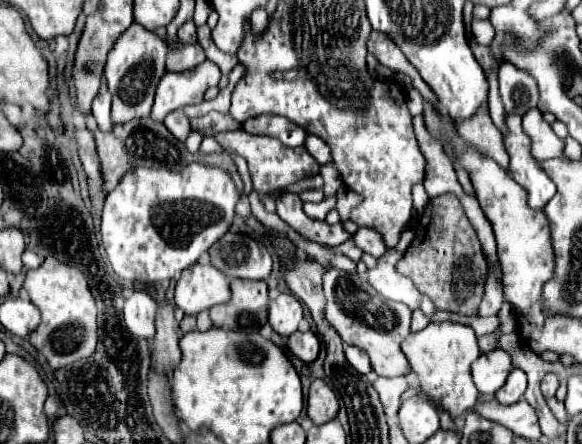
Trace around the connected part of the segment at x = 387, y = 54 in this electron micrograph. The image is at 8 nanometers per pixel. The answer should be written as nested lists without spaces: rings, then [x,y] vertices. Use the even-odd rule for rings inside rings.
[[[371,32],[369,34],[369,42],[367,42],[367,50],[383,64],[383,66],[389,66],[393,72],[403,72],[407,76],[413,78],[413,84],[415,88],[425,96],[425,100],[433,102],[435,106],[439,106],[435,94],[431,92],[431,88],[421,80],[419,72],[413,68],[413,64],[405,58],[405,54],[401,50],[397,50],[397,46],[391,42],[391,38],[387,38],[387,34],[381,34],[381,32]]]

